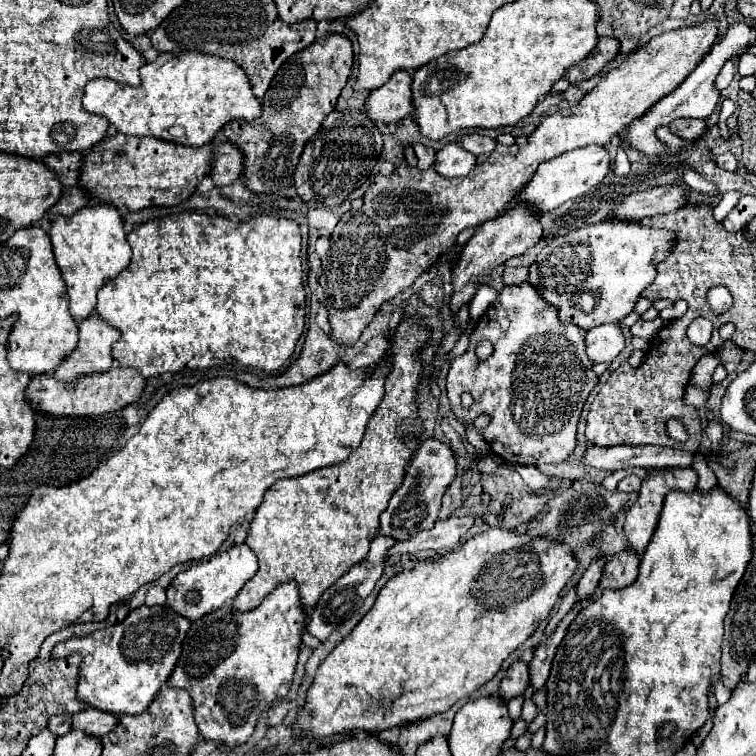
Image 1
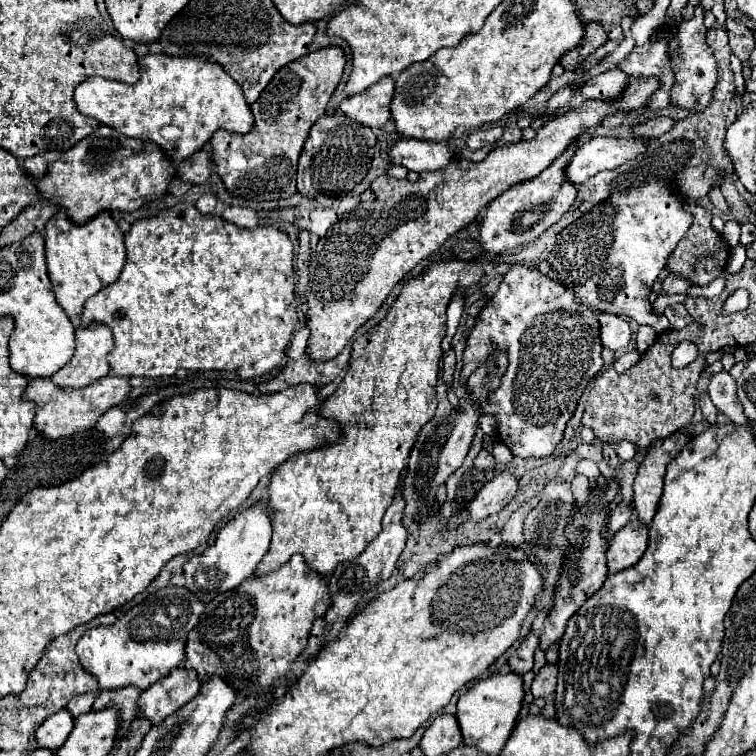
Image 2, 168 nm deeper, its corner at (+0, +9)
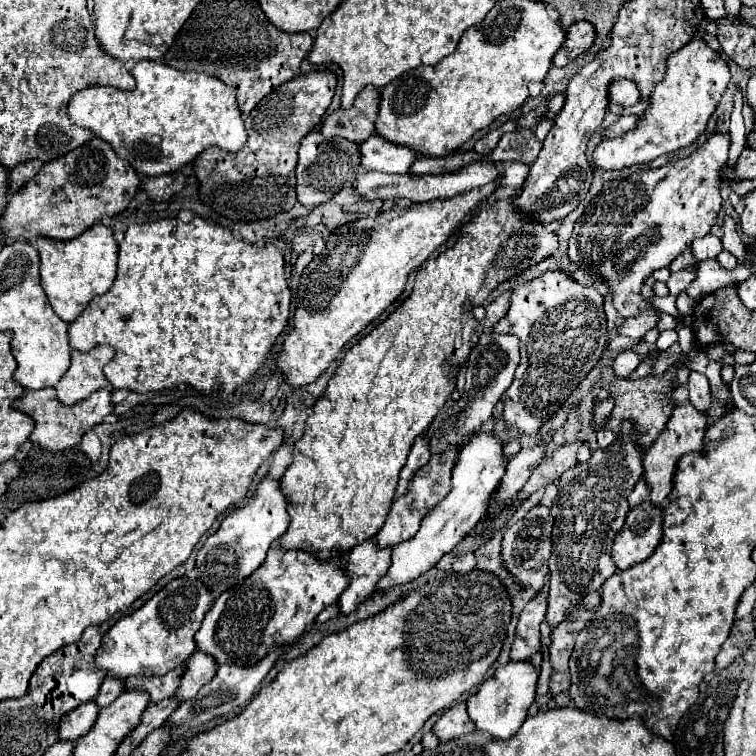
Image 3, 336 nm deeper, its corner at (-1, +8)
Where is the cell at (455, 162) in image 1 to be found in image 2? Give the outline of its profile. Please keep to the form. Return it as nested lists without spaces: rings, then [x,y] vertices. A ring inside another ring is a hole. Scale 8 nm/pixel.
[[[401,139],[389,149],[389,157],[395,165],[405,165],[409,171],[437,171],[447,167],[455,153],[451,153],[445,145],[425,143],[417,139]]]

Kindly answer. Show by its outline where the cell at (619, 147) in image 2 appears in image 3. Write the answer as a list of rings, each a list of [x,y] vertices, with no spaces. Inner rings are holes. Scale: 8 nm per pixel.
[[[692,38],[686,48],[668,58],[666,78],[654,86],[648,108],[640,114],[634,130],[628,130],[620,138],[602,140],[594,152],[594,164],[600,170],[622,170],[626,166],[652,162],[654,158],[686,148],[698,140],[706,130],[710,116],[714,114],[726,86],[730,82],[728,64],[700,38]]]

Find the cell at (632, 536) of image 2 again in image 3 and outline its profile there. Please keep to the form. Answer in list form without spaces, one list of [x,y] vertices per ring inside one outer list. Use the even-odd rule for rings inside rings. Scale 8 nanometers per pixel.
[[[642,502],[628,512],[626,524],[618,538],[614,538],[610,552],[618,570],[640,564],[654,554],[662,540],[662,520],[662,508],[654,506],[652,502]]]

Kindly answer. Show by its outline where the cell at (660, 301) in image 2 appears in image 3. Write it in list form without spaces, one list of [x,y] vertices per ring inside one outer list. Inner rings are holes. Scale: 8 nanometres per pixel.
[[[746,254],[746,262],[742,266],[736,266],[734,270],[724,270],[718,260],[704,260],[700,262],[698,266],[698,276],[696,280],[688,286],[688,294],[694,298],[694,300],[702,300],[706,294],[712,294],[720,288],[726,288],[726,286],[734,286],[738,282],[744,282],[746,278],[752,276],[750,272],[750,266],[752,266],[752,260],[754,256],[752,254]]]

